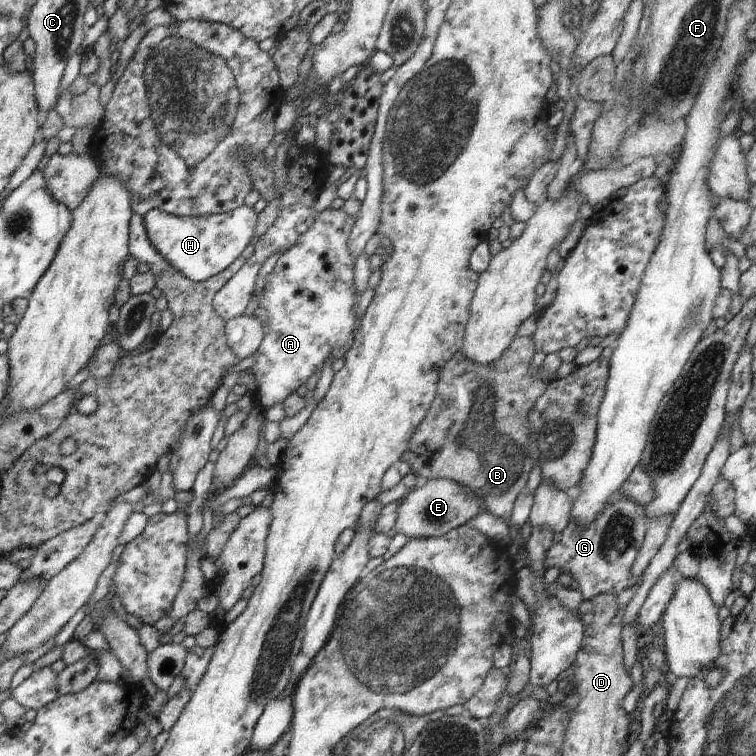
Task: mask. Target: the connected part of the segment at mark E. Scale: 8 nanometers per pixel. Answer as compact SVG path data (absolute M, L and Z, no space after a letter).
M428 479L425 485L405 494L395 529L411 539L444 536L484 512L482 497L450 479Z

